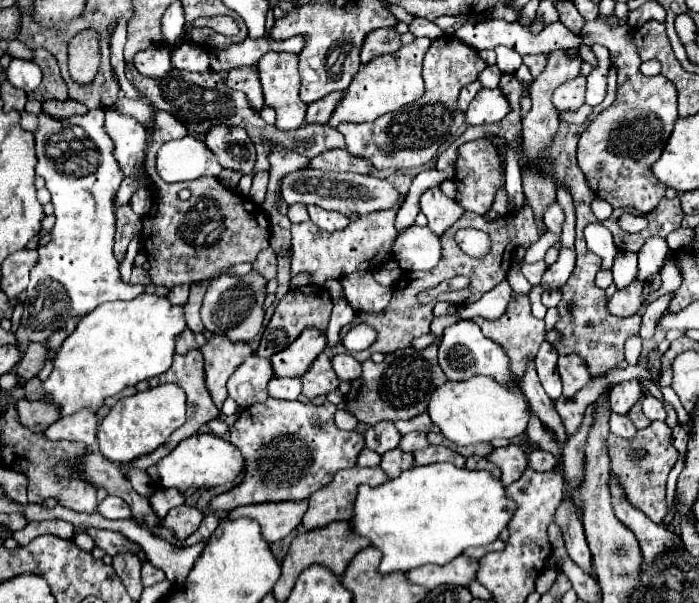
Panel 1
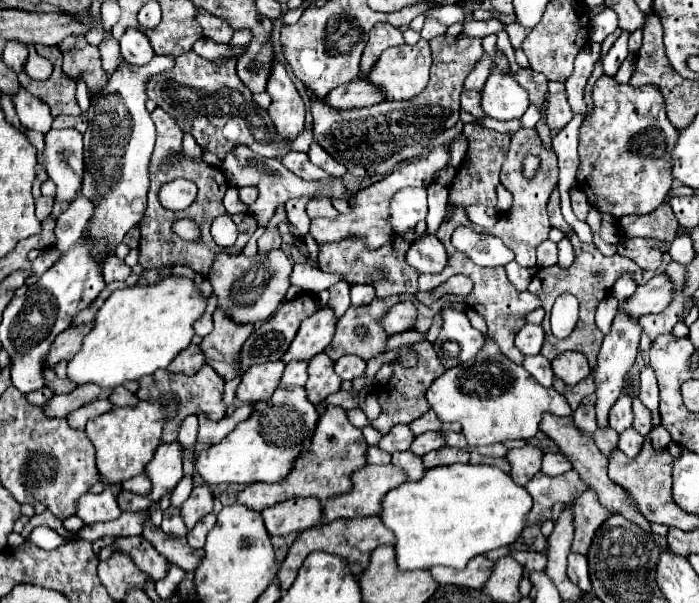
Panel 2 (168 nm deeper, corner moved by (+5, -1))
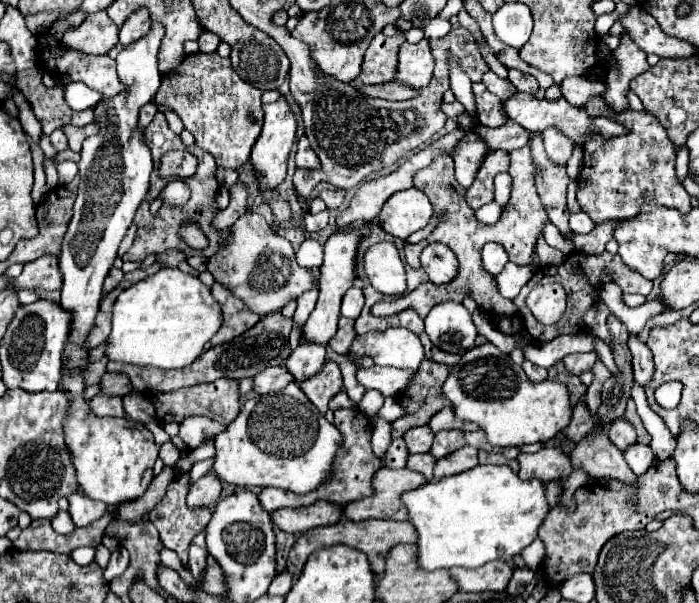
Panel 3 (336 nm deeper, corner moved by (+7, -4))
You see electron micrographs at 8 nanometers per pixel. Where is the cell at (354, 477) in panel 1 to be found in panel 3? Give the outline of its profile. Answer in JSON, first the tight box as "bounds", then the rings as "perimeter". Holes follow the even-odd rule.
{"bounds":[344,468,428,520],"perimeter":[[[380,468],[374,476],[374,496],[352,502],[344,508],[344,516],[348,520],[368,520],[368,518],[384,518],[384,520],[408,520],[406,506],[402,504],[402,494],[414,488],[420,488],[428,480],[424,474],[400,468]]]}

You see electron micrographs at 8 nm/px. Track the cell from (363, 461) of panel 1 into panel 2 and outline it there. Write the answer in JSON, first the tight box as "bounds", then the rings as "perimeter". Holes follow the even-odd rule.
{"bounds":[366,447,390,463],"perimeter":[[[370,447],[368,453],[366,453],[366,461],[368,463],[390,463],[390,453],[382,451],[382,449],[376,449],[376,447]]]}

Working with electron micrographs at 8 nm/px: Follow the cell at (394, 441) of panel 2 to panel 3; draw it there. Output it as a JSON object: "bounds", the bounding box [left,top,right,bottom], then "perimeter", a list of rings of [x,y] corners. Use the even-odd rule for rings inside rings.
{"bounds":[404,426,434,454],"perimeter":[[[418,426],[418,428],[412,428],[406,432],[404,440],[408,444],[408,450],[410,454],[422,454],[422,452],[430,452],[430,444],[434,442],[434,432],[428,428],[428,426]]]}

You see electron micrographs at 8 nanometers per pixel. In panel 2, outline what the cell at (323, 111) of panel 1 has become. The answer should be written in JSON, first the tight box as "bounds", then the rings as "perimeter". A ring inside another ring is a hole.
{"bounds":[322,79,382,109],"perimeter":[[[356,79],[350,81],[348,85],[340,85],[332,89],[332,93],[328,93],[328,97],[324,97],[322,101],[332,109],[362,109],[380,103],[382,101],[380,97],[382,95],[374,85],[368,85],[368,81],[364,79]]]}

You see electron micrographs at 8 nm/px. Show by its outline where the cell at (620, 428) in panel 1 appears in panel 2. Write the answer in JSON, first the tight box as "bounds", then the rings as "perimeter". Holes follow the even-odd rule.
{"bounds":[618,429,644,457],"perimeter":[[[626,429],[624,433],[620,433],[620,441],[618,441],[618,449],[628,455],[628,457],[636,457],[640,453],[644,437],[640,433],[636,433],[636,429]]]}

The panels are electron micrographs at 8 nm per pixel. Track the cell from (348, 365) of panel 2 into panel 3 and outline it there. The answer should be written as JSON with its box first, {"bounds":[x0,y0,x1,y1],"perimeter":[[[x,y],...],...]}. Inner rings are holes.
{"bounds":[358,366,416,396],"perimeter":[[[372,366],[372,368],[358,368],[358,382],[364,388],[376,388],[384,396],[396,396],[406,390],[406,384],[414,380],[416,370],[400,370],[400,368],[386,368],[386,366]]]}

